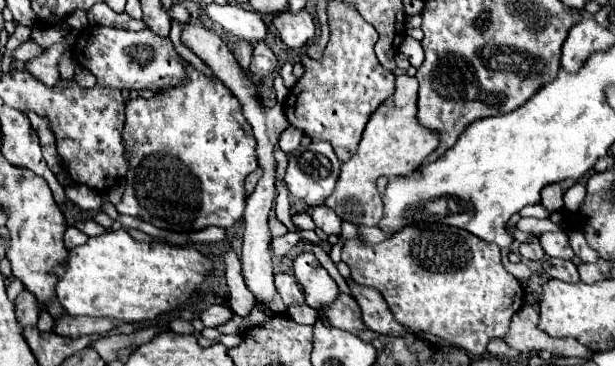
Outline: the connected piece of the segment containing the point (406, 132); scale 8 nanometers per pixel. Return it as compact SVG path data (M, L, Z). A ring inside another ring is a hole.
M402 73L396 77L394 95L372 113L356 153L350 157L350 161L342 165L334 193L324 201L324 205L334 209L342 221L378 225L380 219L384 217L384 203L376 191L376 179L382 175L406 177L414 173L420 161L438 147L438 137L432 131L426 131L416 119L416 97L418 97L416 77Z

